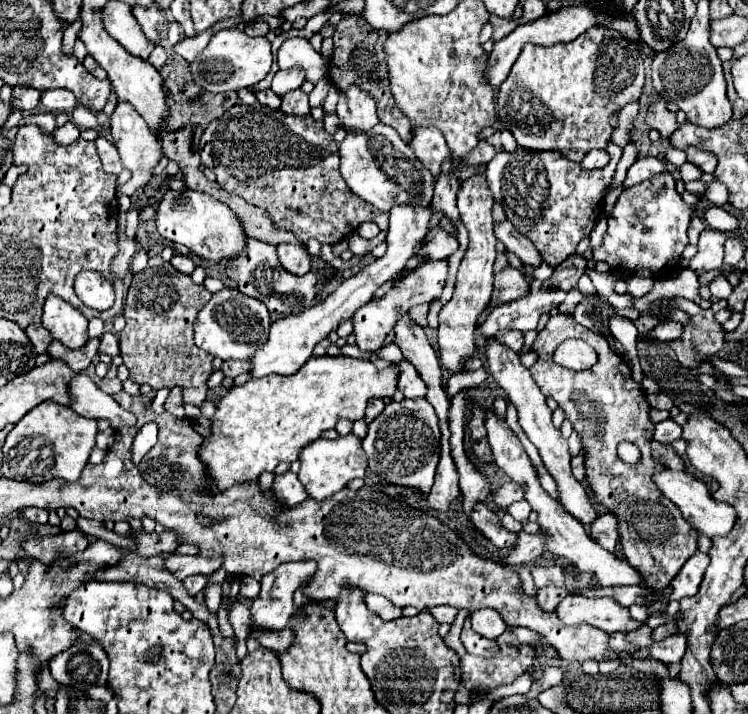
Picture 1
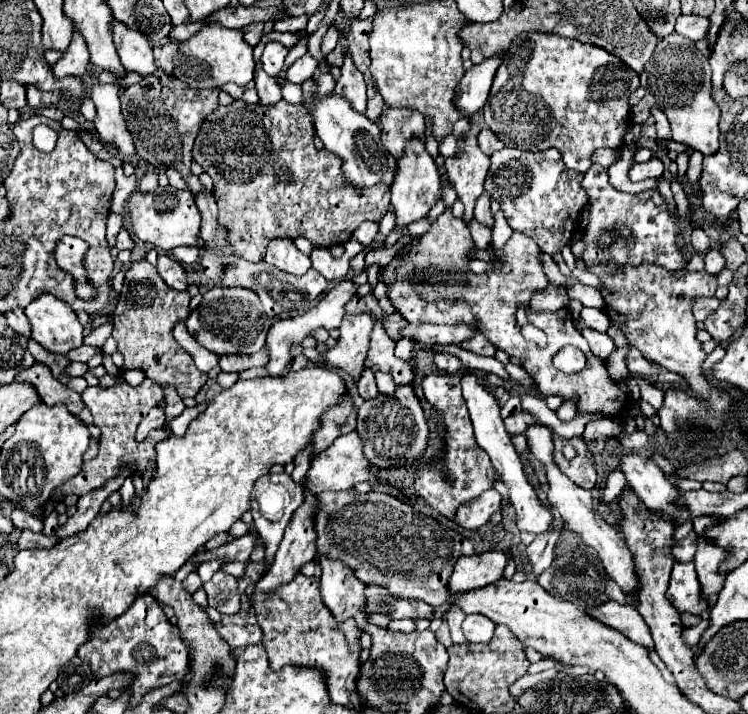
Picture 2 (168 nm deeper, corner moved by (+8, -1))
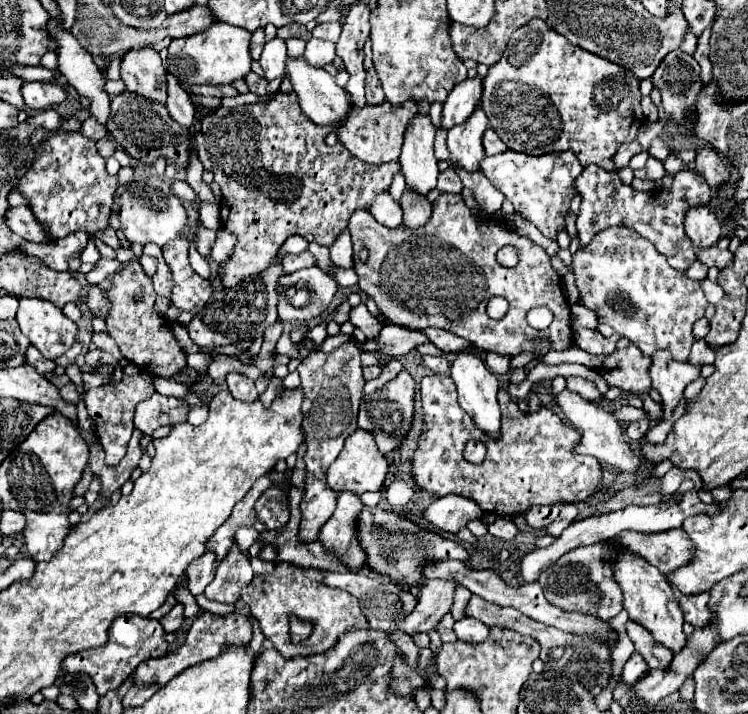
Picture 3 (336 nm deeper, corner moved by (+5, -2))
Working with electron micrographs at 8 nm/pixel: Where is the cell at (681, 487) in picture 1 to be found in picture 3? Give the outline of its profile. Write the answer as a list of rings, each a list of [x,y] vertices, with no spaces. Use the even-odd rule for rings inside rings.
[[[563,390],[555,400],[561,406],[561,410],[565,412],[567,420],[581,432],[581,444],[575,448],[579,454],[595,456],[597,460],[611,464],[619,472],[633,474],[633,472],[641,472],[643,470],[641,456],[635,454],[633,448],[623,440],[623,428],[621,428],[621,424],[609,412],[605,412],[599,406],[595,406],[593,402],[583,400],[581,396],[577,396],[577,394],[569,392],[569,390]]]

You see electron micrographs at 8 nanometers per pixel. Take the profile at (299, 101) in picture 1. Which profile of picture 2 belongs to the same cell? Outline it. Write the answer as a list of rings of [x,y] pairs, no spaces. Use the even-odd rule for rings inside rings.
[[[256,69],[254,83],[256,83],[256,91],[258,91],[258,97],[260,97],[262,105],[274,105],[274,103],[278,103],[282,99],[280,85],[276,83],[274,77],[266,75],[262,69]]]

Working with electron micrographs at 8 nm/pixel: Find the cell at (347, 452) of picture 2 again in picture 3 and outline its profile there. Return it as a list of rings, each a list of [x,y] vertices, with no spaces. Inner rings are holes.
[[[355,430],[345,440],[345,446],[343,446],[341,454],[337,456],[337,460],[329,466],[329,470],[327,470],[327,486],[337,494],[347,492],[347,490],[355,492],[355,494],[363,494],[365,490],[377,492],[383,486],[385,474],[387,474],[387,460],[377,452],[373,434],[365,432],[365,430]]]

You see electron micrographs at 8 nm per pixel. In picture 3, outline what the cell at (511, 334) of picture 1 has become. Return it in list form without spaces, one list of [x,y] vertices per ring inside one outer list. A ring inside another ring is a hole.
[[[427,328],[423,332],[429,336],[429,342],[433,342],[437,348],[441,348],[447,354],[461,354],[465,350],[473,352],[473,346],[467,340],[453,336],[451,332],[445,332],[445,330],[439,330],[439,328]]]

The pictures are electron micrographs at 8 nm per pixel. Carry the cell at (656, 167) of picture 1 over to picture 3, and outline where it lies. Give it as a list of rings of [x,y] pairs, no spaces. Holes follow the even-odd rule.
[[[649,158],[647,164],[645,164],[641,170],[635,170],[635,178],[653,180],[653,182],[659,182],[665,174],[667,174],[667,172],[665,172],[665,168],[663,168],[663,162],[659,162],[657,158]]]

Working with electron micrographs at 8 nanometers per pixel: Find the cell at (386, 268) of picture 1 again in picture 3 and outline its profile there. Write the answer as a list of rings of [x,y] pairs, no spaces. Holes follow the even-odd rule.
[[[417,114],[405,132],[403,152],[399,156],[401,172],[405,176],[407,188],[417,196],[427,198],[427,194],[437,186],[437,158],[433,150],[435,126],[431,124],[429,116]]]

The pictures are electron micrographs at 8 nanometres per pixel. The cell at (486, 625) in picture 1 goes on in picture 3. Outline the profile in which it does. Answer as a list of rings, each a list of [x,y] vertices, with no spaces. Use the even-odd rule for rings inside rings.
[[[469,616],[455,622],[453,630],[455,630],[457,638],[463,642],[485,642],[489,638],[489,626],[485,626],[481,620],[469,618]]]

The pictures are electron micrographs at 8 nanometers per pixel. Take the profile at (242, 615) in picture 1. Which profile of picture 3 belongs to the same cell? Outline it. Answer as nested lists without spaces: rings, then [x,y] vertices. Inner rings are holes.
[[[249,613],[247,617],[251,620],[251,624],[253,624],[253,637],[247,646],[247,650],[250,653],[259,653],[265,638],[259,622],[256,622],[257,620],[251,615],[251,613]]]

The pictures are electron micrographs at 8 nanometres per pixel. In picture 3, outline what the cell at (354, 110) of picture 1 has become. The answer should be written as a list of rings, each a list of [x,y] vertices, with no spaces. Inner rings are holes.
[[[353,4],[345,16],[341,38],[337,42],[337,56],[343,58],[345,70],[349,72],[349,82],[345,92],[351,96],[351,104],[363,108],[365,102],[365,68],[363,68],[363,44],[369,36],[369,16],[371,4]]]

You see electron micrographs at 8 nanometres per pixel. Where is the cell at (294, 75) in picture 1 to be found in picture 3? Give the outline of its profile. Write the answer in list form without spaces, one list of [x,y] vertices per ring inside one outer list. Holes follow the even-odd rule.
[[[314,37],[307,42],[307,48],[305,48],[307,64],[311,64],[315,68],[323,68],[325,64],[333,62],[333,58],[335,58],[335,44],[333,42]]]

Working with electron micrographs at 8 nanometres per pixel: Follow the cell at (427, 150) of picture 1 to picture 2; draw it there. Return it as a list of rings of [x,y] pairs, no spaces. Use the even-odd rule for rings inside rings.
[[[386,107],[376,123],[382,131],[382,143],[386,151],[396,159],[402,155],[410,137],[424,139],[424,115],[418,111],[398,111]]]

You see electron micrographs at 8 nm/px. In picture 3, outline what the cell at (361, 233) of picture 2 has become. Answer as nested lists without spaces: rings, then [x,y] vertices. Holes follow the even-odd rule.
[[[441,194],[437,202],[433,204],[433,216],[429,222],[419,230],[409,230],[405,226],[399,226],[395,230],[381,226],[371,212],[357,210],[353,212],[349,220],[349,232],[353,238],[353,260],[355,260],[355,272],[359,276],[359,288],[371,296],[381,314],[399,326],[411,328],[411,330],[423,330],[423,328],[441,328],[447,332],[453,332],[465,340],[469,340],[477,350],[483,352],[497,352],[497,354],[521,354],[521,352],[533,352],[537,360],[541,360],[549,350],[567,350],[573,346],[571,336],[571,310],[565,300],[561,278],[551,266],[551,258],[547,252],[533,244],[529,238],[517,236],[511,226],[497,222],[497,220],[483,220],[477,222],[469,208],[463,202],[461,194]],[[505,244],[513,244],[519,250],[519,264],[515,268],[505,268],[497,262],[495,254]],[[367,250],[369,256],[365,262],[361,262],[359,252]],[[491,296],[503,296],[509,302],[509,312],[501,320],[491,320],[485,312],[487,298]],[[535,306],[547,306],[553,312],[553,322],[547,330],[535,330],[527,324],[525,314],[529,308]]]

